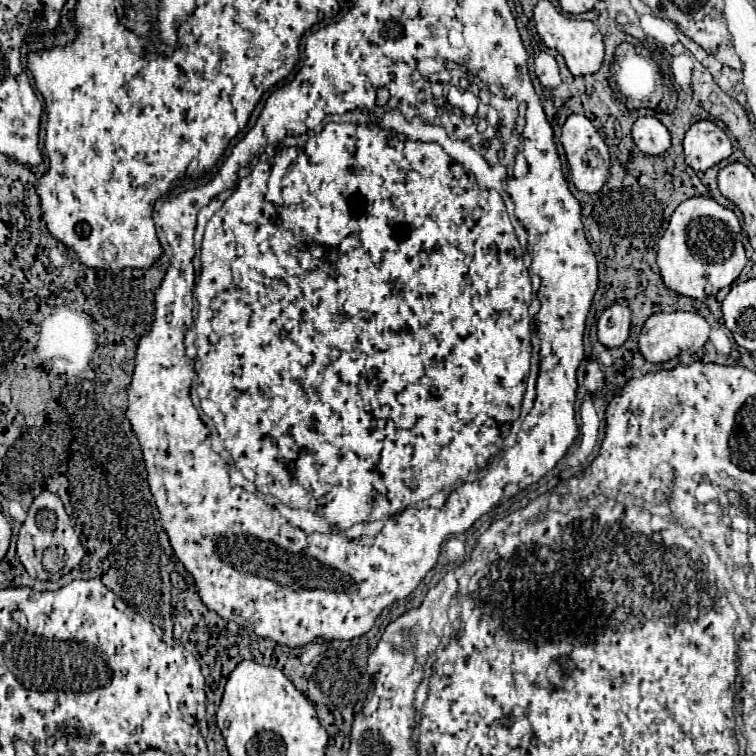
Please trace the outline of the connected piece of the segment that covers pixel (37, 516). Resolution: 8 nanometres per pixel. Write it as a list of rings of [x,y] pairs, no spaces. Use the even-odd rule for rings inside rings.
[[[44,490],[40,496],[34,498],[28,518],[20,528],[18,534],[18,558],[24,564],[26,572],[32,578],[38,580],[58,580],[64,574],[68,574],[74,566],[80,564],[84,556],[84,548],[80,544],[78,534],[74,532],[70,518],[64,510],[64,504],[60,498],[48,490]]]

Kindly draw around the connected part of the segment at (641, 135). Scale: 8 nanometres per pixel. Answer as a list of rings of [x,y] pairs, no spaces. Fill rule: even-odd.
[[[642,116],[632,126],[634,144],[648,156],[660,156],[670,148],[670,132],[656,116]]]

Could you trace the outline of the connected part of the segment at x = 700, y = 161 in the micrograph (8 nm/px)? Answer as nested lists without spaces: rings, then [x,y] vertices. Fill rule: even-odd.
[[[700,120],[690,126],[684,136],[686,164],[694,170],[706,170],[732,154],[730,136],[712,120]],[[698,166],[698,168],[696,168]]]

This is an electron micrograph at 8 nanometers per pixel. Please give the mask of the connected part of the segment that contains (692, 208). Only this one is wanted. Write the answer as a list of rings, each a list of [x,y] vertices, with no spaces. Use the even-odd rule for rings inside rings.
[[[688,198],[672,214],[664,236],[658,242],[658,266],[664,284],[688,298],[702,300],[730,286],[746,266],[742,228],[736,214],[714,198]]]

